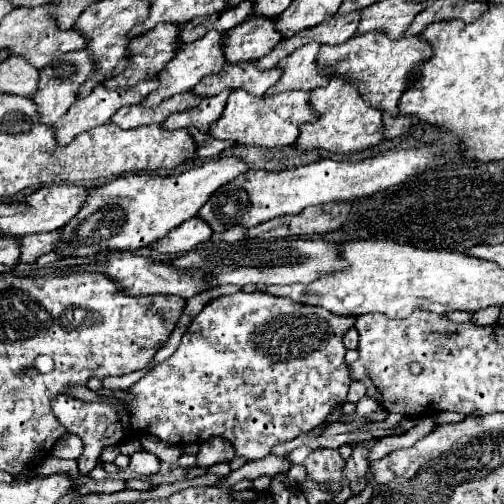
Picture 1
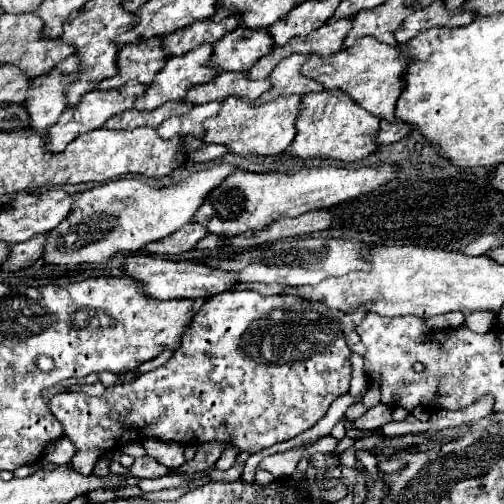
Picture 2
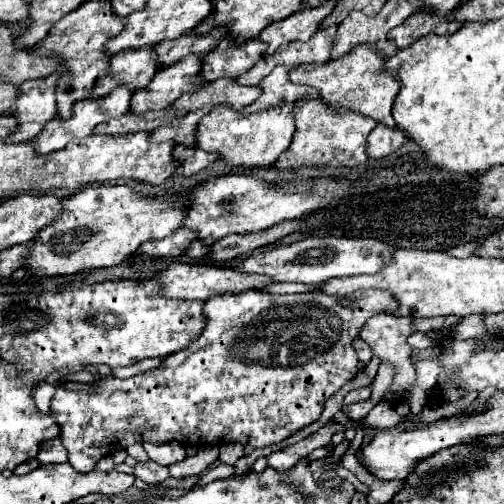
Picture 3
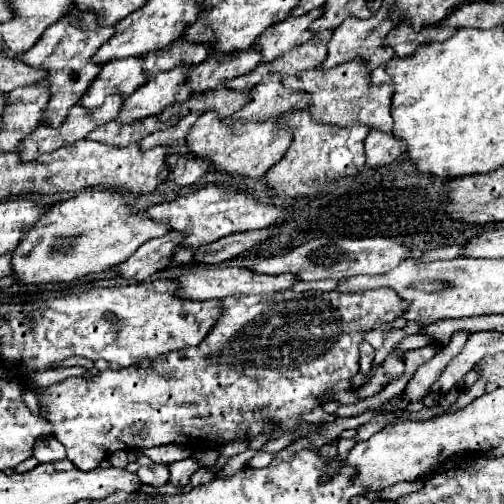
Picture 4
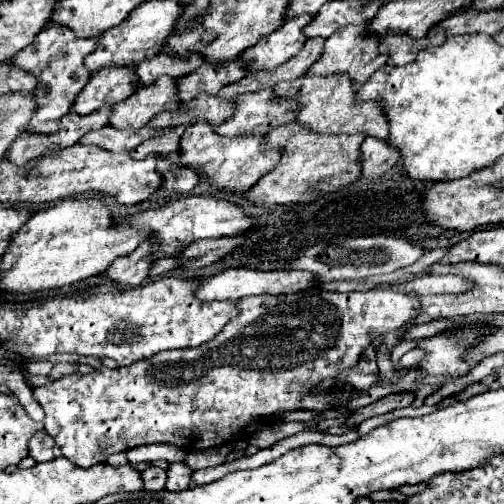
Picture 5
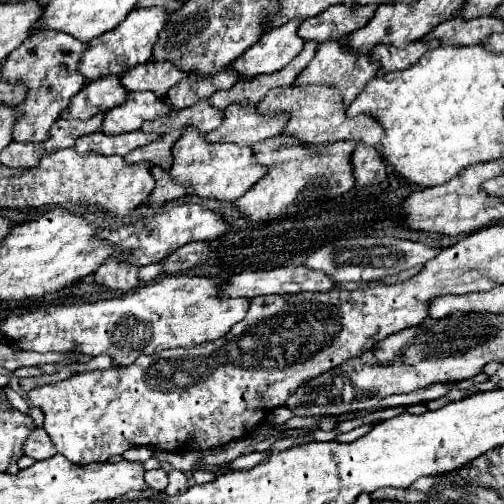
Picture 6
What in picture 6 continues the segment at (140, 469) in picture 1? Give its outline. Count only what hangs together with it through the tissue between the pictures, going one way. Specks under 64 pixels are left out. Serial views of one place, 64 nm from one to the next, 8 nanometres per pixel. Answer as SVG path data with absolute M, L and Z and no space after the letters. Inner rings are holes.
M162 468L148 470L146 476L144 476L144 480L146 480L148 488L154 488L154 490L164 490L166 484L168 484L168 476L166 476L166 472Z

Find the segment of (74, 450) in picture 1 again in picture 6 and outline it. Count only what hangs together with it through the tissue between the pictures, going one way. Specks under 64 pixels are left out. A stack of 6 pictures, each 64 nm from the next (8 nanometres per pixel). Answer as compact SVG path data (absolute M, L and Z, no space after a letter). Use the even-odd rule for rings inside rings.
M38 426L28 436L28 442L24 442L24 452L26 452L26 456L30 456L34 460L46 460L56 454L56 448L52 446L52 440L46 434L46 430L42 426Z

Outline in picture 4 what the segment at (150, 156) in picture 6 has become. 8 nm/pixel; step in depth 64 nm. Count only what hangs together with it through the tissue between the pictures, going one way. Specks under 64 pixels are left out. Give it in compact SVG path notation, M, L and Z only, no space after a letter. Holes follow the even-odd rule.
M192 112L192 114L184 116L178 124L174 124L170 128L164 128L164 130L158 130L154 134L148 134L144 140L140 140L140 146L142 148L152 148L152 146L166 144L166 146L172 146L178 152L188 152L186 134L200 116L202 116L202 112Z

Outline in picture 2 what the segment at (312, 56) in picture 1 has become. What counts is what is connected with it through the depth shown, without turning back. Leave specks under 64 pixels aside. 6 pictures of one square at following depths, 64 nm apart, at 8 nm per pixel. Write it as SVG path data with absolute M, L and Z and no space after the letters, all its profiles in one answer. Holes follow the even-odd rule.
M292 54L288 58L284 58L270 74L272 80L272 88L268 92L264 92L256 104L274 100L276 96L282 94L308 94L308 92L320 92L324 86L320 86L320 82L306 78L302 74L302 66L308 62L312 54Z

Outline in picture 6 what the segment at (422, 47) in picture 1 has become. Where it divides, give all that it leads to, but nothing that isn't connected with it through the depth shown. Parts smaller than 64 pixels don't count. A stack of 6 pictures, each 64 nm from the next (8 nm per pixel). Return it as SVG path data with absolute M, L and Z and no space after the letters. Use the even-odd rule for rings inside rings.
M306 84L306 86L286 86L286 88L272 88L264 100L258 104L258 112L272 114L272 112L290 112L288 126L284 134L294 134L304 144L326 144L332 140L358 140L364 144L378 146L384 138L384 128L368 114L358 114L354 118L346 116L346 104L342 94L336 86L322 86L322 84Z

